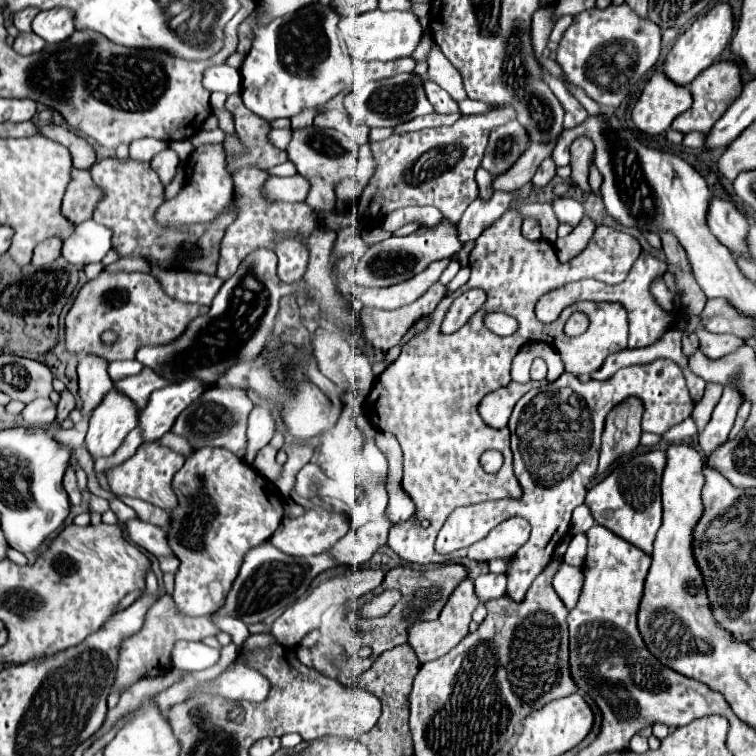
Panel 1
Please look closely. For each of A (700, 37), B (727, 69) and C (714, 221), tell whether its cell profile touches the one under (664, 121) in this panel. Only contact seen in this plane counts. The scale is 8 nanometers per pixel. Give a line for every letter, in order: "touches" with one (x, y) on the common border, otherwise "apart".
A: touches (671, 80)
B: touches (687, 109)
C: apart

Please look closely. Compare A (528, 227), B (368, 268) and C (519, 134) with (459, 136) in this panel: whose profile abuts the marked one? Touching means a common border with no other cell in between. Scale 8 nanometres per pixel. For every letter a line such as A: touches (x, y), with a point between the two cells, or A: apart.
A: apart
B: touches (448, 219)
C: touches (503, 123)

